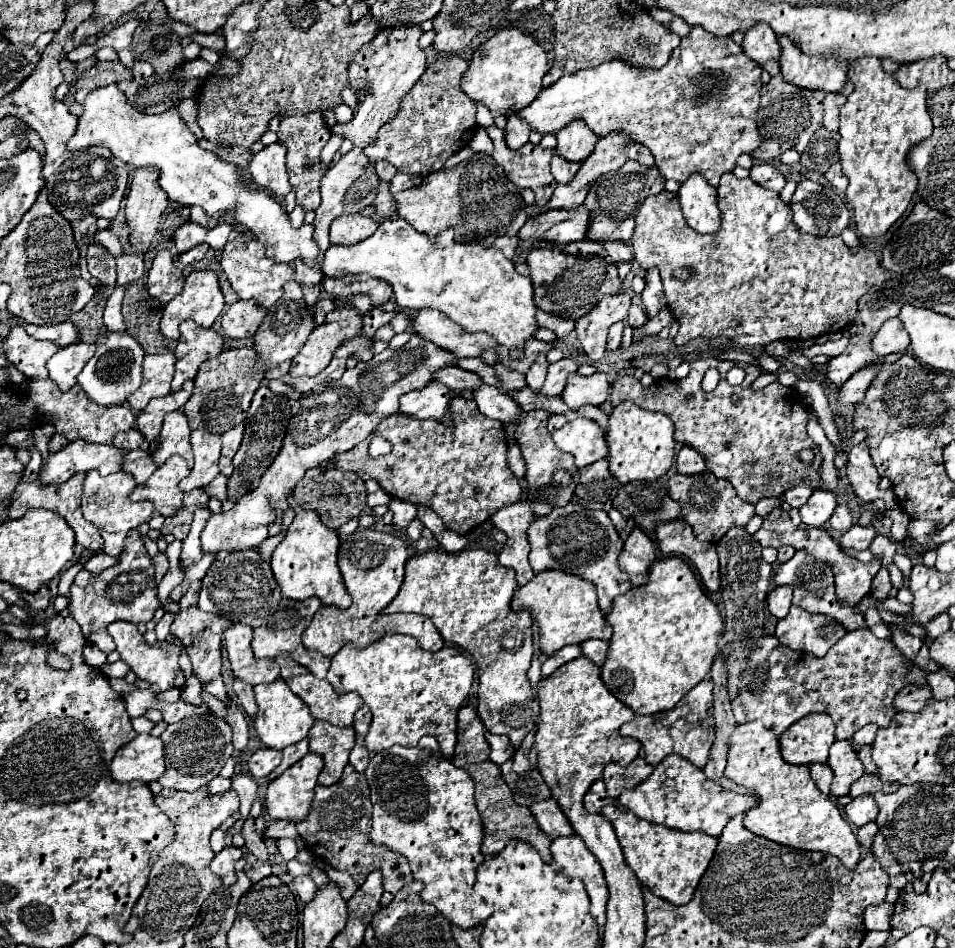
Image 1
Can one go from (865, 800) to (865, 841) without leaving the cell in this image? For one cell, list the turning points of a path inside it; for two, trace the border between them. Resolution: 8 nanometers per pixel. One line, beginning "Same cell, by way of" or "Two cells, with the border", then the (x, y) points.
Two cells, with the border (855, 829), (863, 827), (864, 825), (866, 825), (866, 823), (876, 822)

